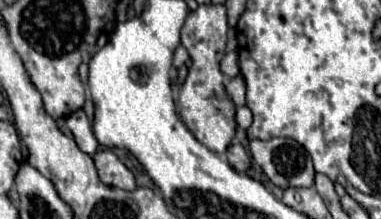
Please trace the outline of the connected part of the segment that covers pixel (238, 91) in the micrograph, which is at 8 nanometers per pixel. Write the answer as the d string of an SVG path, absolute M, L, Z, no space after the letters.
M240 74L228 80L226 90L232 96L232 100L234 100L236 106L244 106L246 104L246 84L244 84L244 78Z

